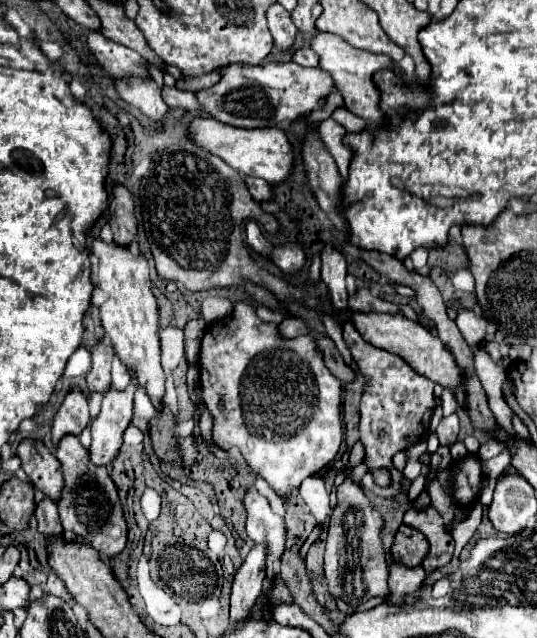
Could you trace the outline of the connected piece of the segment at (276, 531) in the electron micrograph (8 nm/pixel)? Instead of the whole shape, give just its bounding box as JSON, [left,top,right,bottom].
[244,486,286,584]

